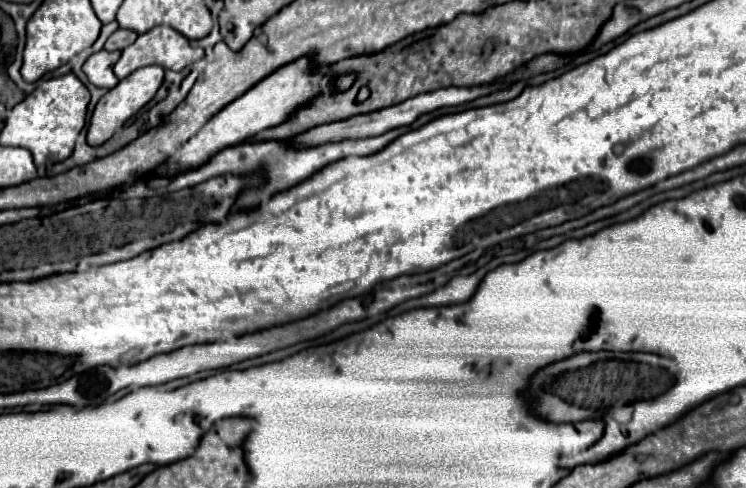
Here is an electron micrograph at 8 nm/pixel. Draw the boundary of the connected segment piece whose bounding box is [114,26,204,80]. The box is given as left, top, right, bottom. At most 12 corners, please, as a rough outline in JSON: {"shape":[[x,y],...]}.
{"shape":[[170,26],[140,34],[122,50],[114,74],[158,64],[184,70],[204,58]]}

